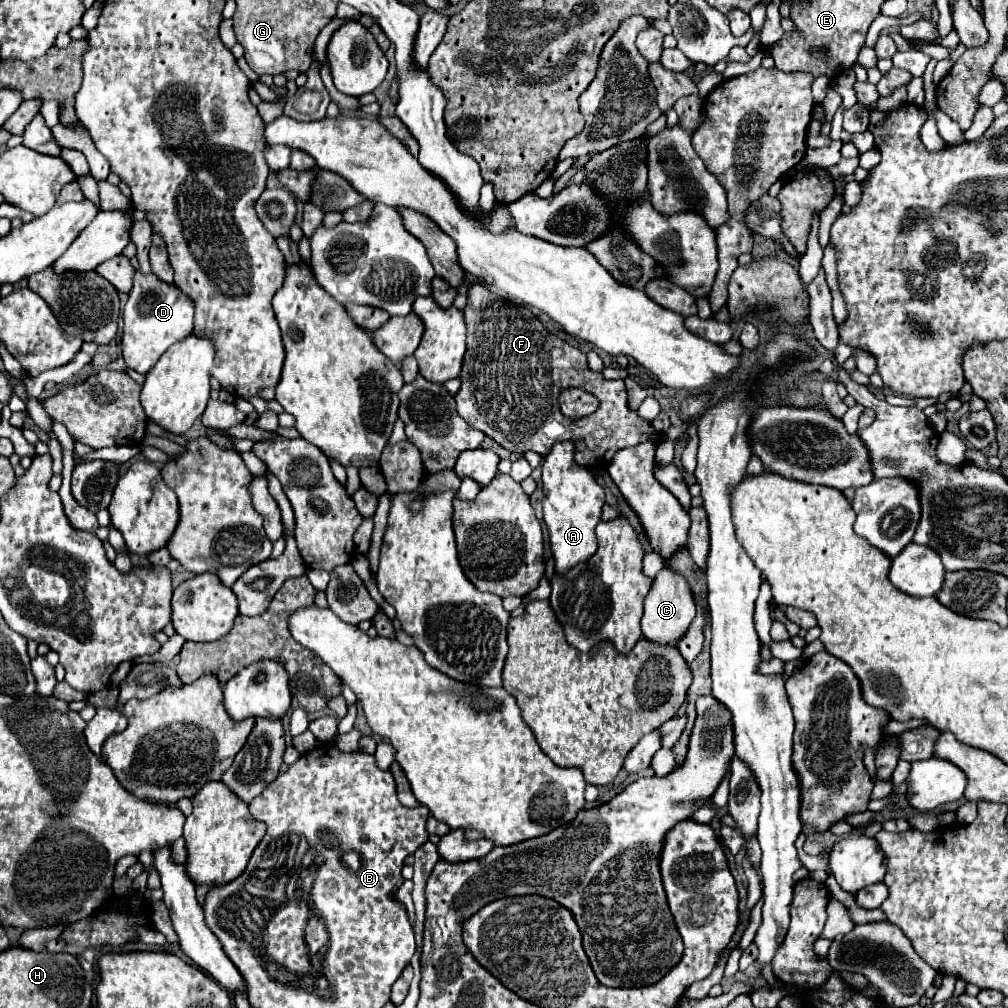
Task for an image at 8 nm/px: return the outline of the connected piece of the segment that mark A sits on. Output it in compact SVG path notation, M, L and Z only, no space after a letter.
M559 441L553 445L551 453L543 457L543 519L549 531L557 575L563 575L577 563L585 563L597 551L595 525L601 521L601 509L605 505L603 487L595 481L589 469L575 463L573 453L573 443Z

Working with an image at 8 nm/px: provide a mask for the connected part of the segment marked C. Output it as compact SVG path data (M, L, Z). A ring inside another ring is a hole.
M665 567L659 571L649 595L645 597L645 613L641 619L643 639L647 639L649 643L677 647L679 641L683 639L685 631L689 629L691 621L695 619L695 613L697 613L695 599L693 599L693 593L691 593L687 581L679 573L675 573L671 567Z

